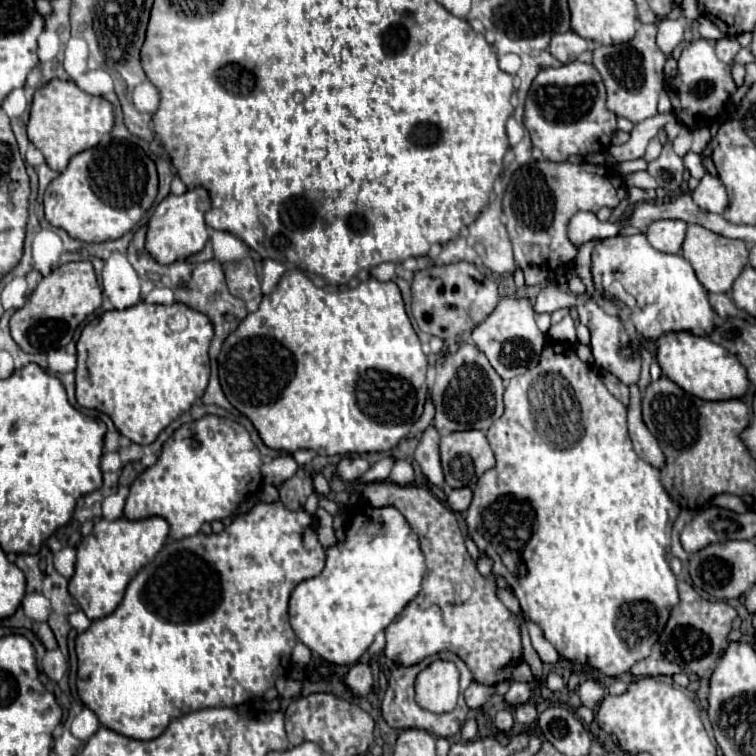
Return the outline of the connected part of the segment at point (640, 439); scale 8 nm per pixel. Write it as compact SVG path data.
M637 385L629 387L631 391L631 405L629 405L629 435L633 441L633 447L637 451L637 455L641 459L645 459L647 463L651 463L655 469L661 469L665 459L663 459L663 451L657 445L657 439L649 433L649 429L645 427L645 423L641 421L641 395Z

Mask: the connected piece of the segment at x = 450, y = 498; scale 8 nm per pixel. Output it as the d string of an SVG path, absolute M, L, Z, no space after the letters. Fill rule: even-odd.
M461 487L461 489L451 489L447 495L447 505L457 511L463 513L467 511L467 507L471 505L471 489L469 487Z

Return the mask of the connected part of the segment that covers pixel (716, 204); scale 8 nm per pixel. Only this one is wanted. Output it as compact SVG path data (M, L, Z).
M709 173L699 181L697 189L693 191L693 199L699 207L703 207L705 211L711 211L711 213L723 213L729 203L723 183Z

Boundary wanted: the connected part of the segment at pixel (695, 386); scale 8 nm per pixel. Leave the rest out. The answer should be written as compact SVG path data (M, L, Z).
M667 333L657 341L657 363L663 373L699 399L741 399L749 389L747 369L723 347L711 343L709 337L697 337L693 333Z

